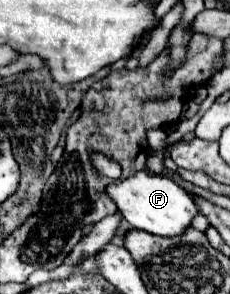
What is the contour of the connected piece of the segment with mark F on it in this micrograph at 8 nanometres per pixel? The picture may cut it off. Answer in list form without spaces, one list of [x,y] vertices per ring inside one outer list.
[[[149,169],[131,171],[131,175],[125,177],[123,181],[117,179],[113,183],[109,183],[105,187],[105,193],[113,199],[113,203],[117,205],[117,211],[123,215],[123,219],[129,225],[133,225],[135,229],[153,233],[153,235],[161,235],[161,237],[171,237],[171,235],[183,233],[199,211],[197,205],[193,203],[191,195],[183,187],[173,183],[169,177],[151,173]]]

